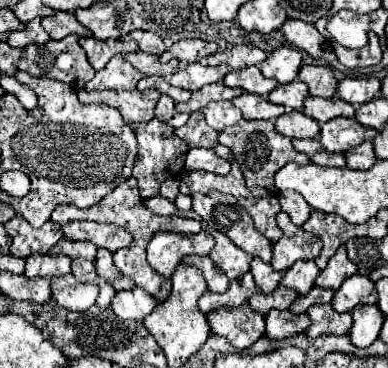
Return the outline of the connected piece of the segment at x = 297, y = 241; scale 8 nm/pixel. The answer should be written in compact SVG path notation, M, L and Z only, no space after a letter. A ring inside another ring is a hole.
M281 211L277 215L277 225L281 227L283 237L273 245L273 261L271 261L273 271L285 273L295 261L299 259L309 261L321 253L319 237L293 225L287 213Z

